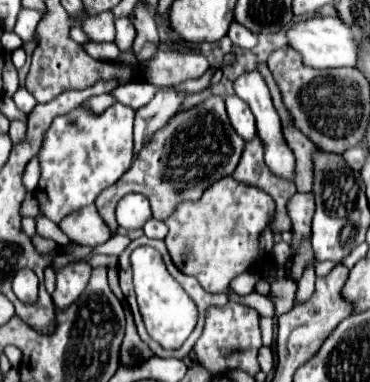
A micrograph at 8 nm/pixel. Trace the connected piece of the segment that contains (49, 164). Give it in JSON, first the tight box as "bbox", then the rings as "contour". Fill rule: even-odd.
{"bbox":[34,104,134,224],"contour":[[[114,104],[102,114],[94,114],[90,108],[78,106],[68,114],[54,118],[38,152],[42,174],[34,196],[40,204],[42,216],[60,224],[72,212],[94,204],[98,194],[112,186],[130,168],[132,124],[134,110],[124,104]]]}

